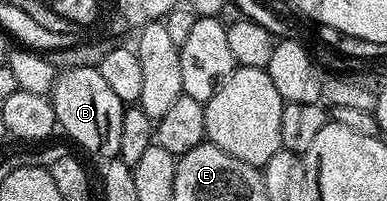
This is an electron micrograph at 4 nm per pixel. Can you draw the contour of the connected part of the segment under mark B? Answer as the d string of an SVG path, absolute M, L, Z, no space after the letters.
M97 67L62 71L53 83L51 99L60 131L65 131L79 147L86 148L93 156L119 157L119 134L123 134L126 105L115 98Z

